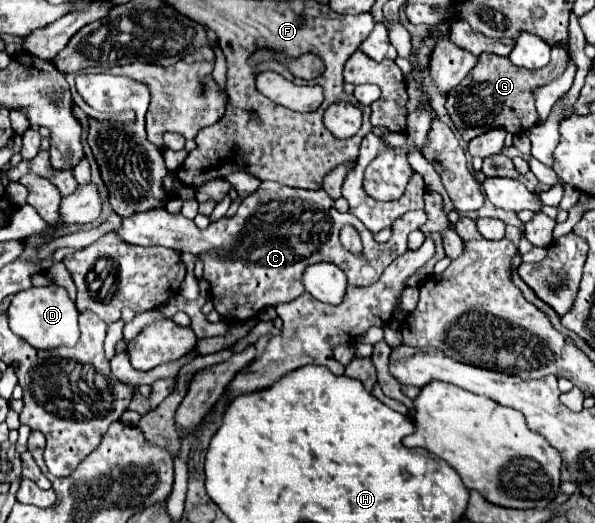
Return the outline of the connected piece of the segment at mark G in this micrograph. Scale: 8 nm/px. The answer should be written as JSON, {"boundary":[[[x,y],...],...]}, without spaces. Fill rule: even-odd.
{"boundary":[[[552,46],[552,60],[548,66],[540,70],[518,68],[508,58],[496,54],[480,54],[478,64],[474,66],[474,70],[470,70],[472,76],[468,76],[446,96],[446,110],[456,130],[466,142],[494,128],[504,128],[510,134],[524,134],[538,122],[538,112],[534,108],[532,98],[534,86],[542,86],[556,80],[564,72],[566,64],[568,64],[568,52],[560,46]]]}

